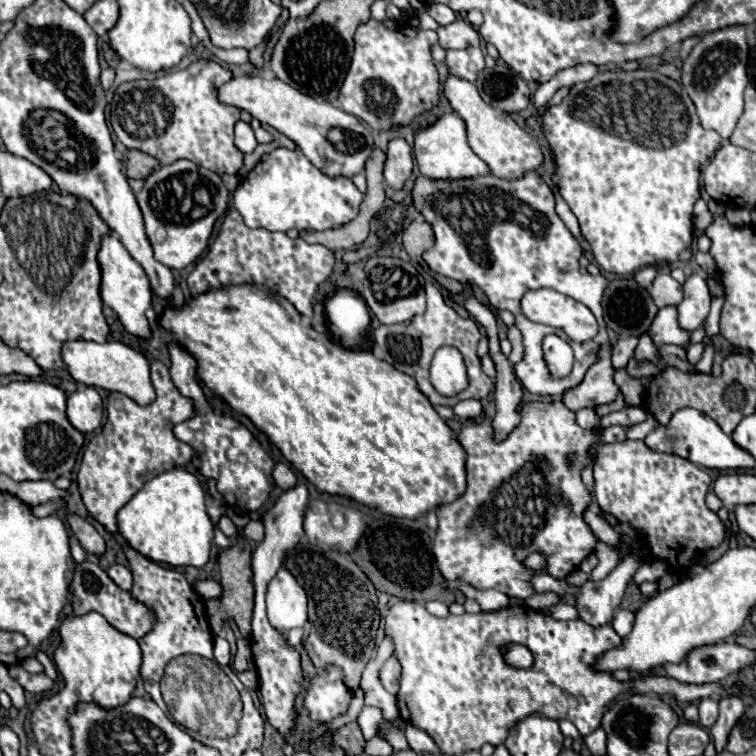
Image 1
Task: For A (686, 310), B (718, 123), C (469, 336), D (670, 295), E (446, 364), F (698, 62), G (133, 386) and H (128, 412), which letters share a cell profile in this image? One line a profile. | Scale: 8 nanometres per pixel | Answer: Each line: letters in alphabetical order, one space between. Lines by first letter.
A
B F
C
D
E
G
H

